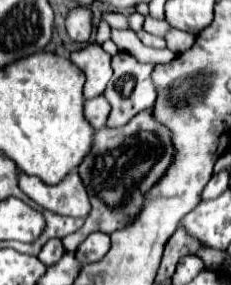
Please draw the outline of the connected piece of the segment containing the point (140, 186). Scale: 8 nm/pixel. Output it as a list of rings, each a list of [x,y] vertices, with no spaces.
[[[151,109],[141,111],[131,119],[131,123],[117,129],[97,129],[93,135],[93,147],[89,155],[79,163],[77,173],[85,183],[85,189],[91,199],[91,213],[85,219],[85,225],[63,239],[65,251],[77,251],[77,247],[93,231],[113,233],[121,227],[127,227],[143,205],[143,195],[161,179],[167,167],[173,161],[173,143],[167,127],[157,123],[151,115]]]

